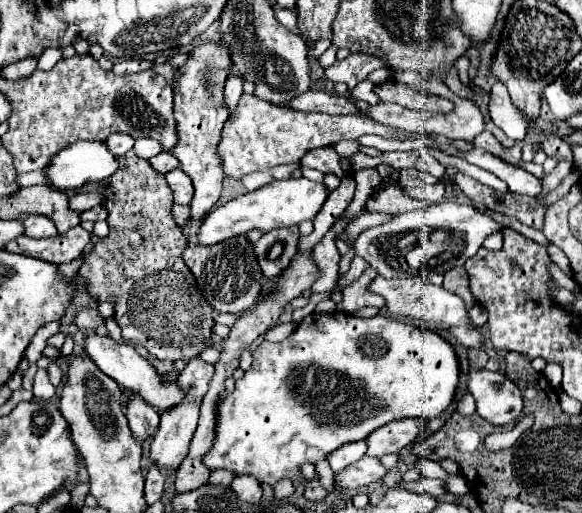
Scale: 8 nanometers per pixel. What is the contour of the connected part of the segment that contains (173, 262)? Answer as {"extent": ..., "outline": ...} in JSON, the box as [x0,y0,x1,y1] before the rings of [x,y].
{"extent":[77,151,213,361],"outline":[[[127,151],[123,157],[117,157],[117,163],[119,163],[119,169],[109,179],[77,189],[77,193],[85,193],[85,191],[95,191],[103,187],[101,205],[109,213],[107,223],[111,229],[107,239],[97,241],[97,245],[89,253],[83,255],[83,263],[77,275],[83,277],[87,289],[91,289],[89,295],[95,301],[115,303],[113,317],[115,321],[119,317],[119,327],[127,343],[145,347],[157,359],[189,361],[203,353],[205,347],[201,347],[201,343],[205,343],[205,339],[211,337],[213,307],[205,303],[205,297],[201,295],[195,279],[191,277],[191,271],[185,267],[181,259],[181,253],[187,247],[187,239],[171,215],[173,191],[169,189],[165,177],[153,171],[153,167],[145,159],[139,159],[133,151]]]}

